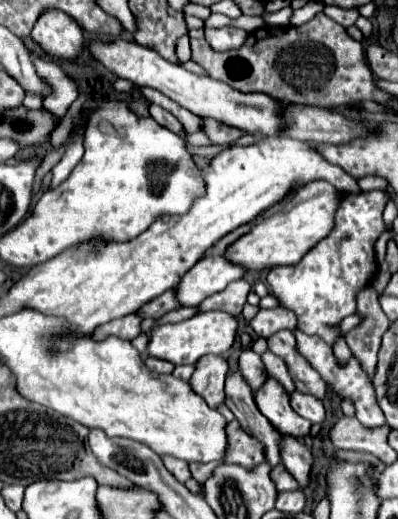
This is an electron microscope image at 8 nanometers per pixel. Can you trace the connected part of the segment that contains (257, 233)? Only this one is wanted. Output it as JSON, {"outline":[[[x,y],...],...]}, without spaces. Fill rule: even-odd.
{"outline":[[[314,179],[314,183],[306,183],[306,187],[300,187],[300,191],[282,211],[272,217],[266,217],[264,221],[254,225],[250,233],[242,235],[232,245],[228,245],[224,253],[226,261],[232,261],[234,265],[246,271],[262,271],[298,263],[304,253],[314,247],[320,239],[324,239],[334,227],[334,211],[338,199],[340,191],[324,179]]]}

